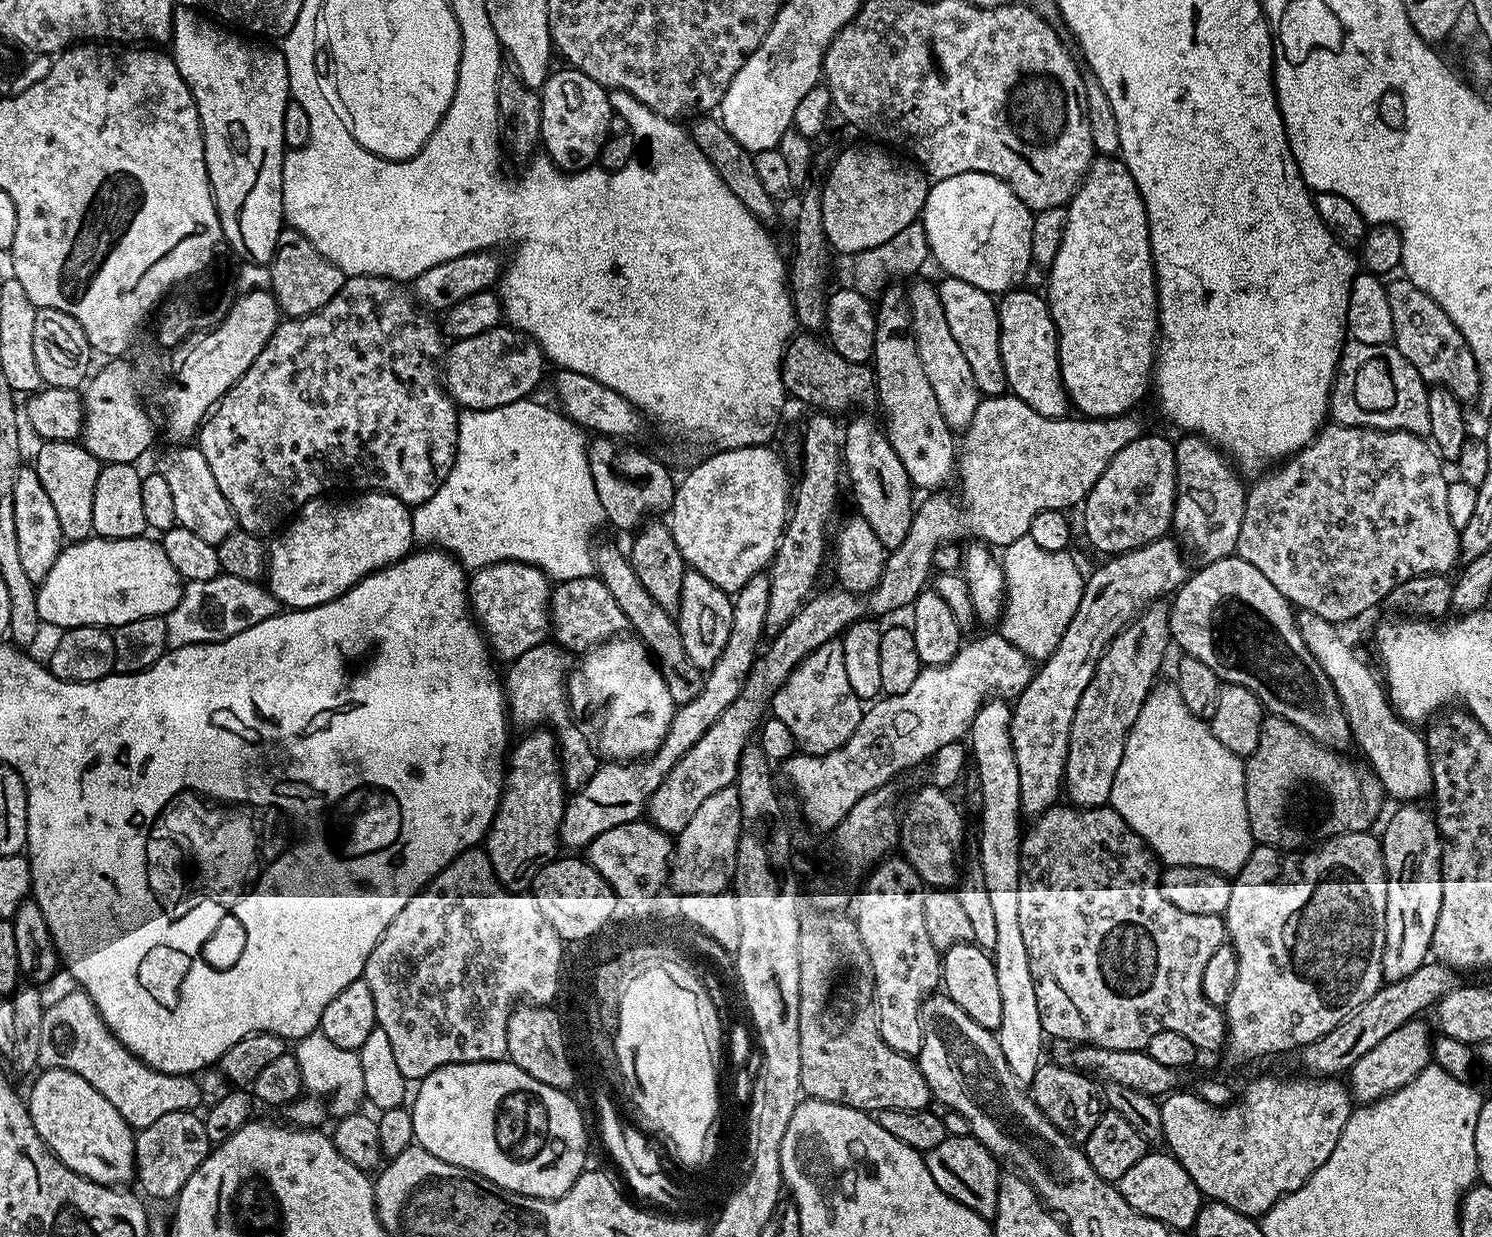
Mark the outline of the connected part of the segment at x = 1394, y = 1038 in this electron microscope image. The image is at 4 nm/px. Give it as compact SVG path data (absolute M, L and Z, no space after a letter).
M1417 1018L1398 1026L1394 1034L1386 1034L1386 1038L1382 1038L1382 1042L1374 1046L1374 1050L1362 1054L1362 1058L1358 1058L1358 1062L1354 1062L1354 1066L1348 1069L1346 1087L1357 1105L1372 1104L1384 1096L1389 1096L1394 1090L1415 1080L1421 1070L1433 1063L1434 1036L1433 1033L1428 1033L1428 1028L1422 1021L1423 1019Z

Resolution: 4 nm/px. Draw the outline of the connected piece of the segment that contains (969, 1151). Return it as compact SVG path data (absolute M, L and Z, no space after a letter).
M948 1135L945 1140L938 1142L938 1146L934 1146L934 1150L926 1153L924 1161L934 1182L938 1182L940 1189L950 1198L974 1210L974 1214L985 1218L995 1217L998 1210L998 1186L1002 1168L997 1157L992 1155L992 1151L982 1146L982 1142L975 1136Z

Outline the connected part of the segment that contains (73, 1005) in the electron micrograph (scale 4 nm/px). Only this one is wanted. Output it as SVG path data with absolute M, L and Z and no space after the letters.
M75 990L76 992L68 992L65 996L60 996L56 1001L49 1003L44 1010L42 1018L42 1038L38 1049L38 1058L40 1059L39 1067L41 1069L57 1068L58 1070L70 1070L74 1074L78 1074L78 1078L86 1078L86 1082L90 1082L90 1086L94 1086L94 1090L98 1090L98 1094L102 1094L106 1098L106 1102L110 1102L110 1106L114 1106L114 1110L118 1110L118 1114L122 1114L122 1118L126 1118L126 1122L133 1128L139 1130L146 1126L151 1126L153 1122L158 1122L158 1118L163 1118L166 1114L174 1114L175 1112L190 1112L199 1109L200 1099L203 1098L204 1092L200 1089L200 1084L195 1075L179 1076L178 1074L166 1074L154 1070L150 1066L146 1066L139 1060L130 1050L126 1050L126 1046L122 1046L122 1042L118 1042L118 1038L104 1024L104 1020L98 1014L98 1010L94 1006L94 1002L86 995L83 990Z

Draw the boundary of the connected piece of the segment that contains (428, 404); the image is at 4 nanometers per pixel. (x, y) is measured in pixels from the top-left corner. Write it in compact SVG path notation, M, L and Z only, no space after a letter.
M349 276L345 279L343 290L334 294L334 298L322 310L309 316L285 319L276 327L262 354L258 354L250 370L246 370L239 382L220 399L208 419L200 425L198 433L198 447L209 463L219 490L235 512L237 525L243 531L261 538L271 537L304 504L323 497L326 494L323 492L328 492L331 488L357 488L355 491L360 494L369 490L389 492L409 506L425 504L438 491L456 461L460 420L458 405L445 391L446 384L442 379L442 365L446 360L446 336L441 325L437 321L435 324L431 318L433 319L403 283L387 280L384 276Z

